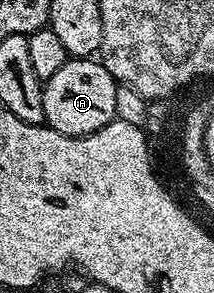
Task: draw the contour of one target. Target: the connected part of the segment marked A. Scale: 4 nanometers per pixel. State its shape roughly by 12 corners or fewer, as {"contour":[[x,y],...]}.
{"contour":[[67,58],[42,88],[45,126],[91,135],[117,113],[97,58]]}

